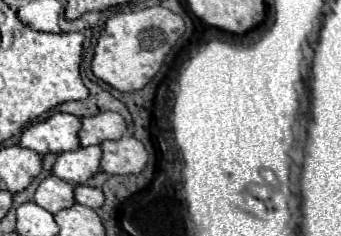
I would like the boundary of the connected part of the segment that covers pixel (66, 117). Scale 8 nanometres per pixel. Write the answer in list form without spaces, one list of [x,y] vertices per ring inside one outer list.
[[[54,113],[46,121],[30,125],[20,139],[22,147],[34,149],[40,155],[76,151],[80,147],[78,131],[82,119],[70,113]]]

